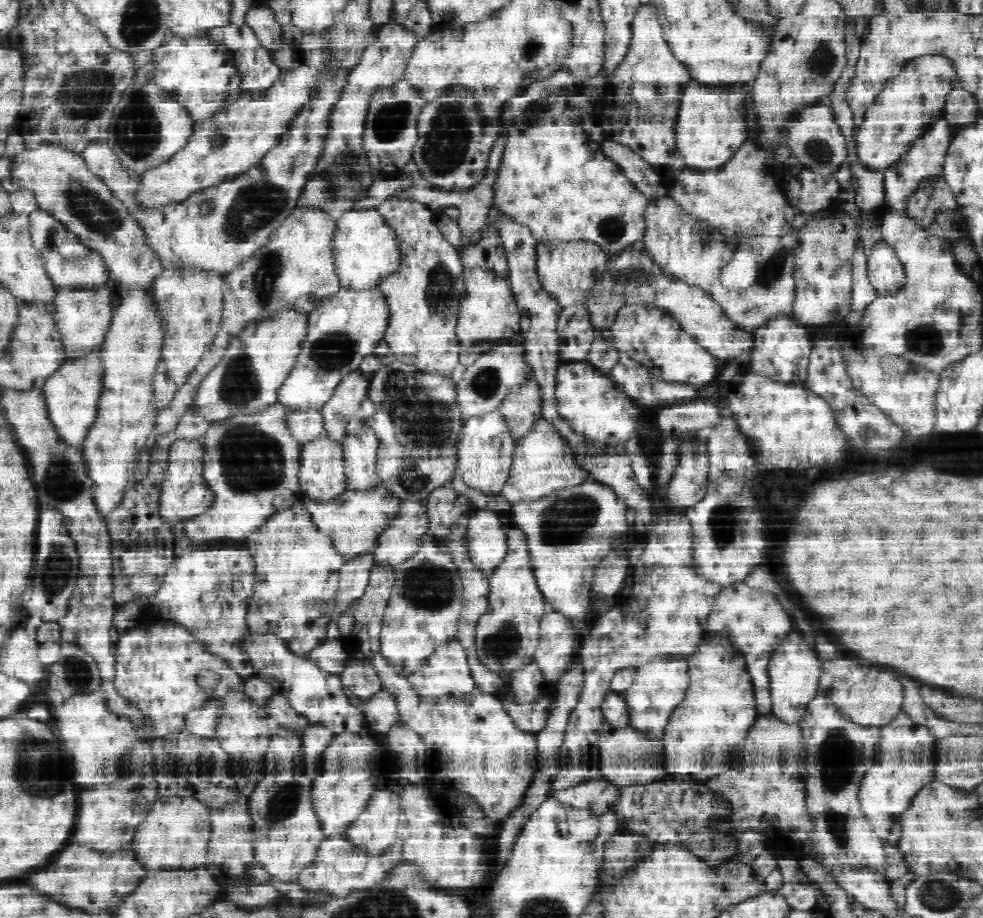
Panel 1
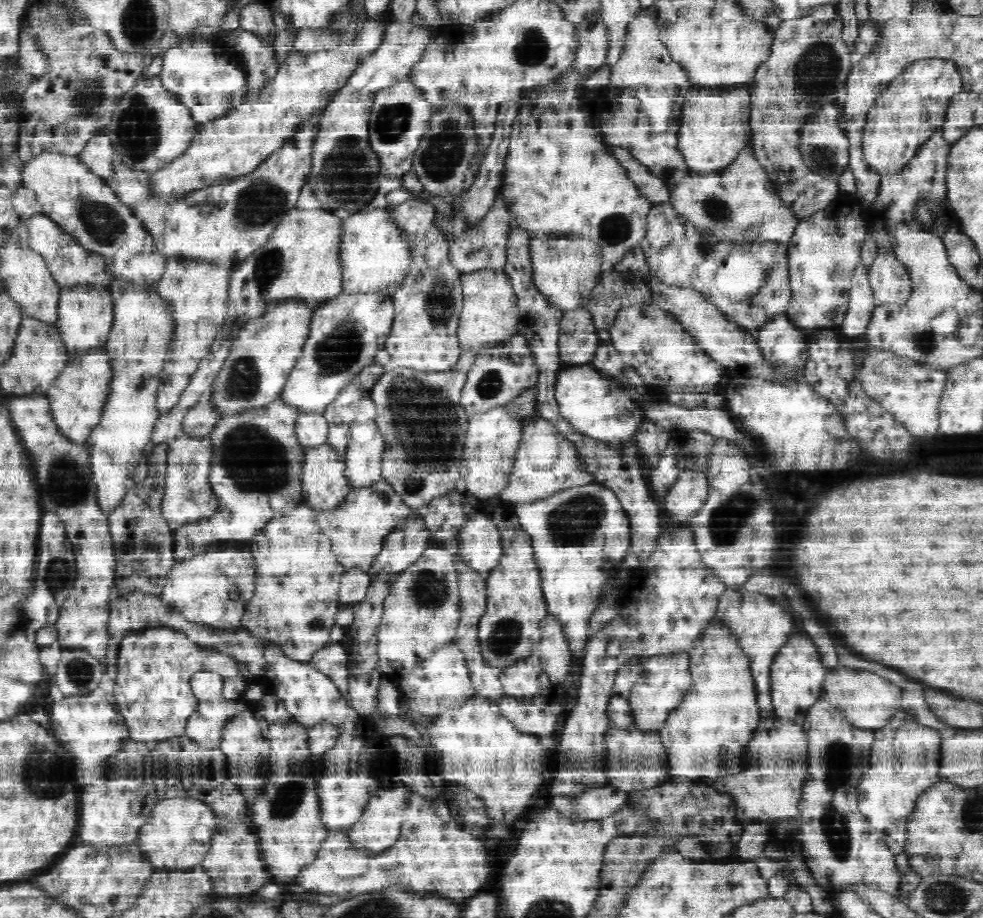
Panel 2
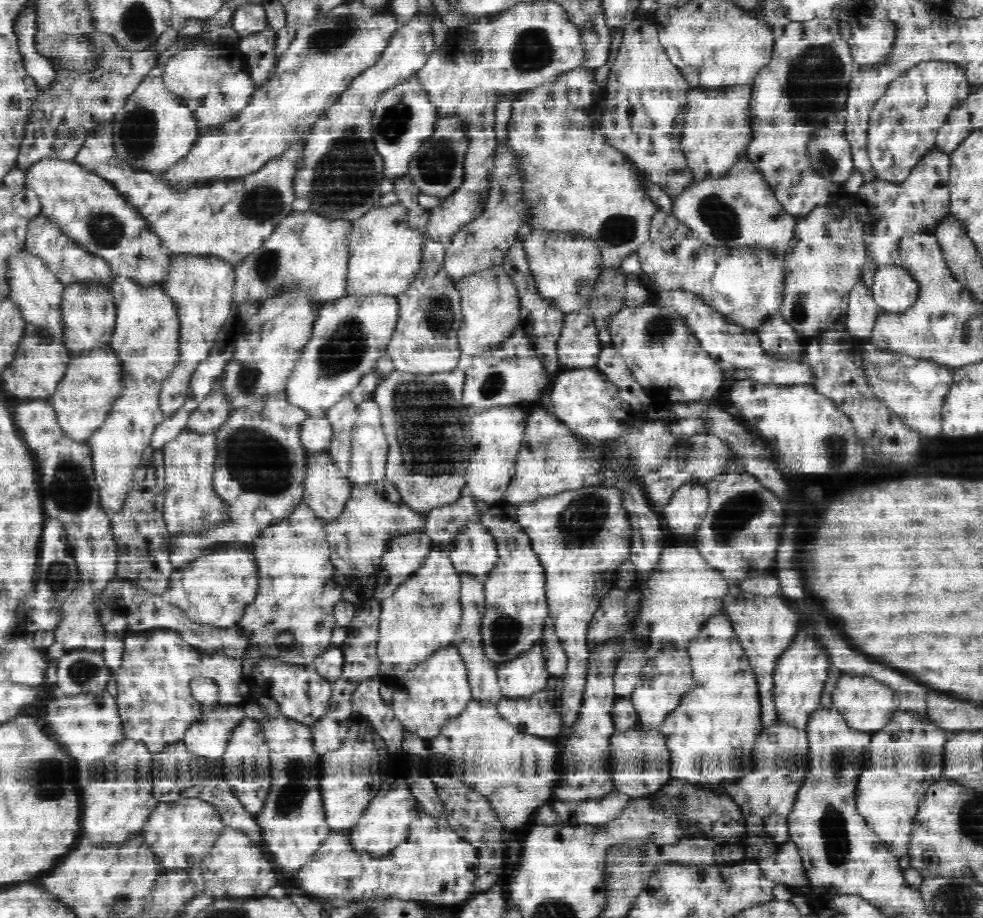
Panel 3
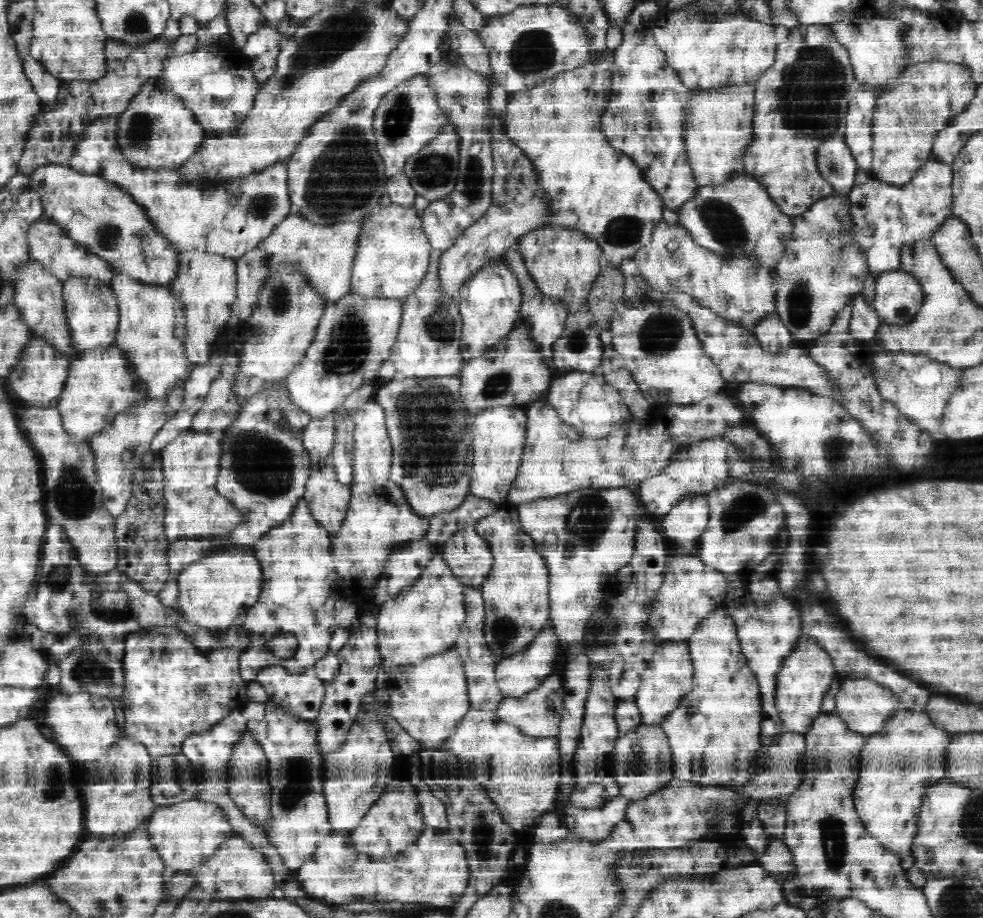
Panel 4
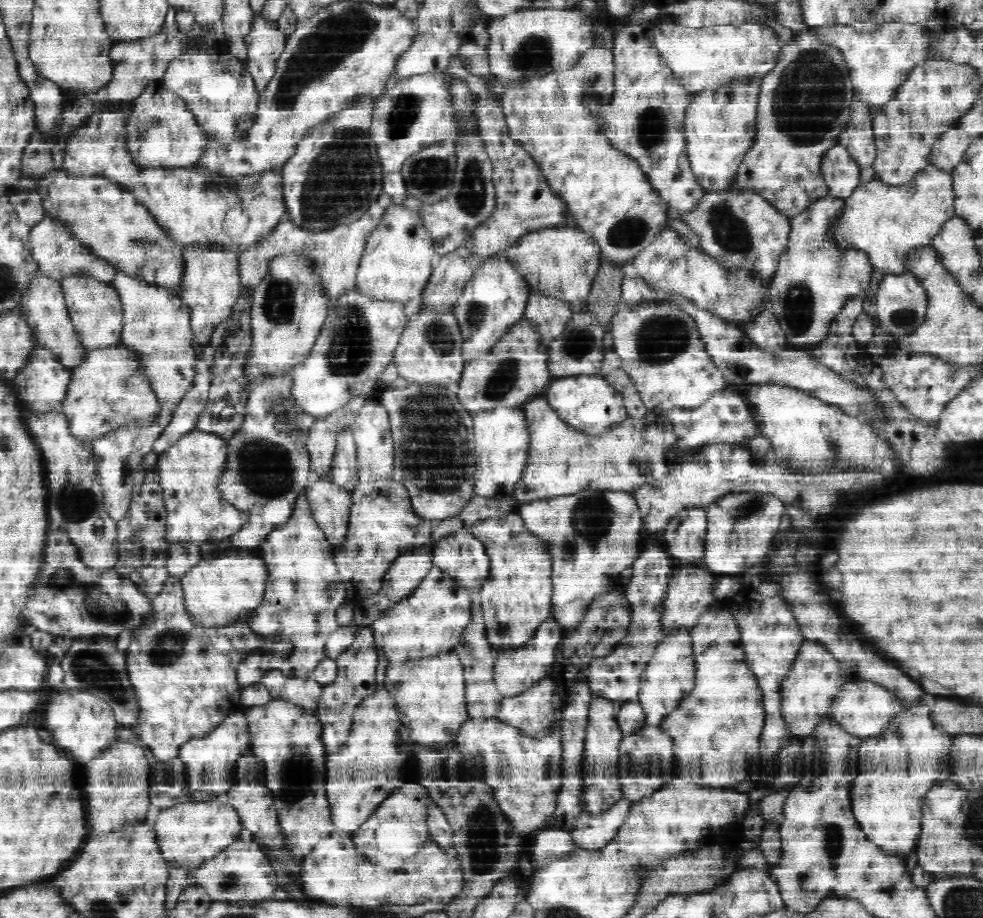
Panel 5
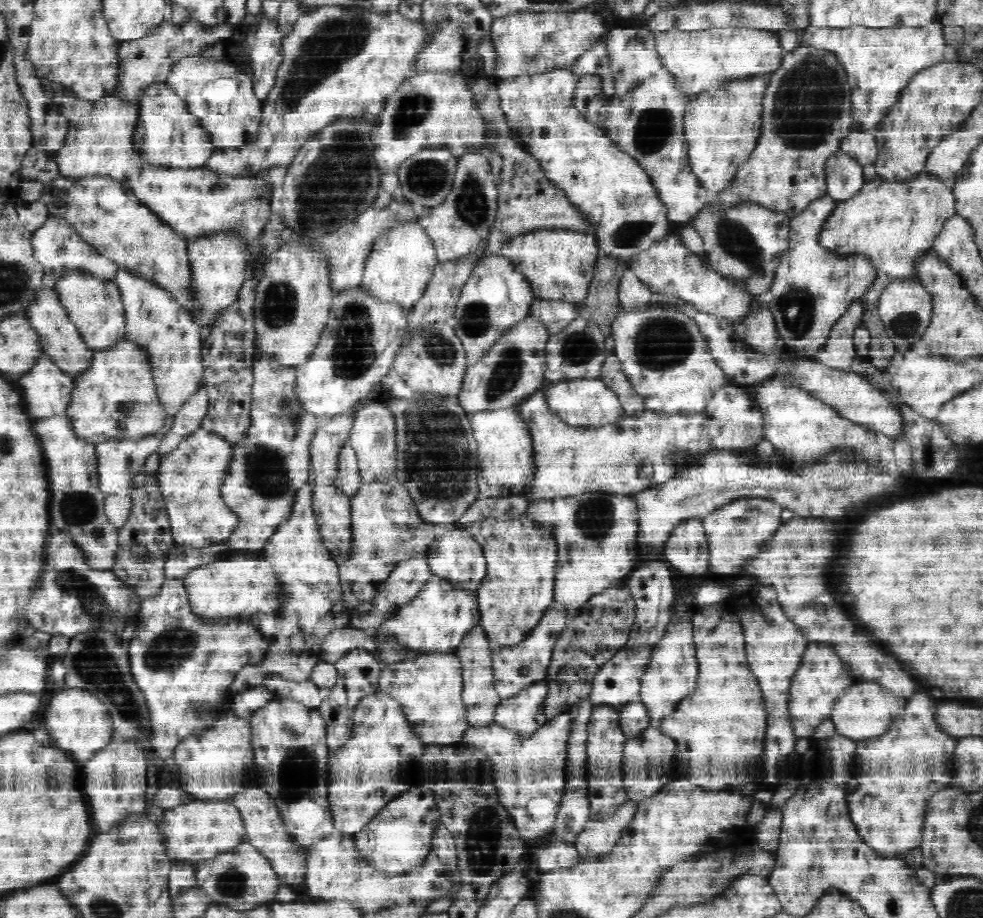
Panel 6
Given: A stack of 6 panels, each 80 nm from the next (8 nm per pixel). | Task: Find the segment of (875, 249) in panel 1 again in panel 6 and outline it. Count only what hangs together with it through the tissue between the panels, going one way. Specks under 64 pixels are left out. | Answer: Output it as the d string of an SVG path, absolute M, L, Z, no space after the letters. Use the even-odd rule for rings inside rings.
M916 277L892 279L886 283L877 302L877 311L896 351L902 353L904 350L916 349L916 342L923 335L932 316L931 302L931 295Z

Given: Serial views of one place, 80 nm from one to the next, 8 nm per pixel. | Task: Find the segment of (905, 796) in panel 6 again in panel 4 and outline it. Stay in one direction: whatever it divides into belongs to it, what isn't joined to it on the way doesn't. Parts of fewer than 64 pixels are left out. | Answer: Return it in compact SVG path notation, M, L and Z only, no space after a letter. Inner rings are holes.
M895 712L889 726L868 735L868 742L860 751L860 772L854 790L856 798L856 812L860 820L864 820L868 832L878 838L878 842L891 852L910 852L912 838L916 836L916 822L926 788L938 780L944 779L944 754L948 752L948 743L951 738L934 724L930 724L924 712Z

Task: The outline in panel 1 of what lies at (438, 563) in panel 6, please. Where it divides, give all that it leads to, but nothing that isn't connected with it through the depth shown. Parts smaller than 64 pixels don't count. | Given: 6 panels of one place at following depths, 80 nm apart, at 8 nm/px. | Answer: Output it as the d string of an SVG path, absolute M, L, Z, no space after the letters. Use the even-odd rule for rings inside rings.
M475 509L466 530L466 545L476 567L495 570L508 550L508 531L502 523L502 513Z

